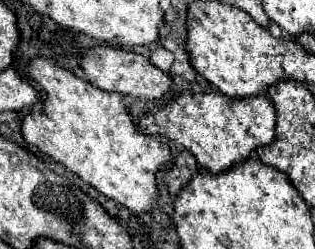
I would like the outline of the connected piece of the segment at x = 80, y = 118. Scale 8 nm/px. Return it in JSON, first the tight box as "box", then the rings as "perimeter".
{"box":[23,58,171,214],"perimeter":[[[47,58],[31,60],[27,70],[47,90],[47,100],[41,112],[23,118],[23,138],[133,214],[151,212],[159,200],[157,172],[171,162],[171,148],[137,132],[121,94],[99,90]]]}

